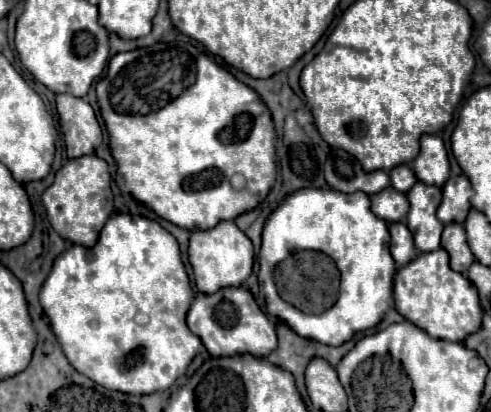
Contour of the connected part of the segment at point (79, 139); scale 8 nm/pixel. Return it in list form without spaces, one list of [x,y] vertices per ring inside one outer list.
[[[57,94],[57,112],[67,156],[79,158],[93,154],[101,144],[101,126],[89,102],[71,94]]]

